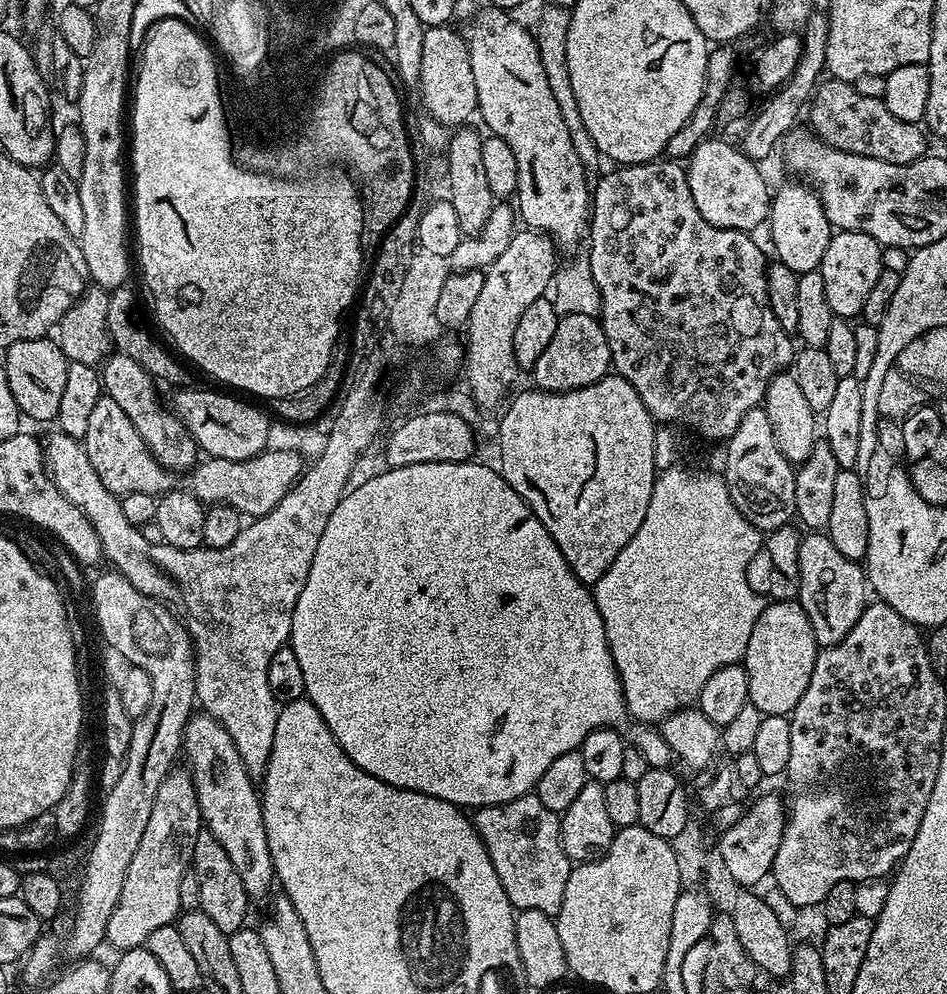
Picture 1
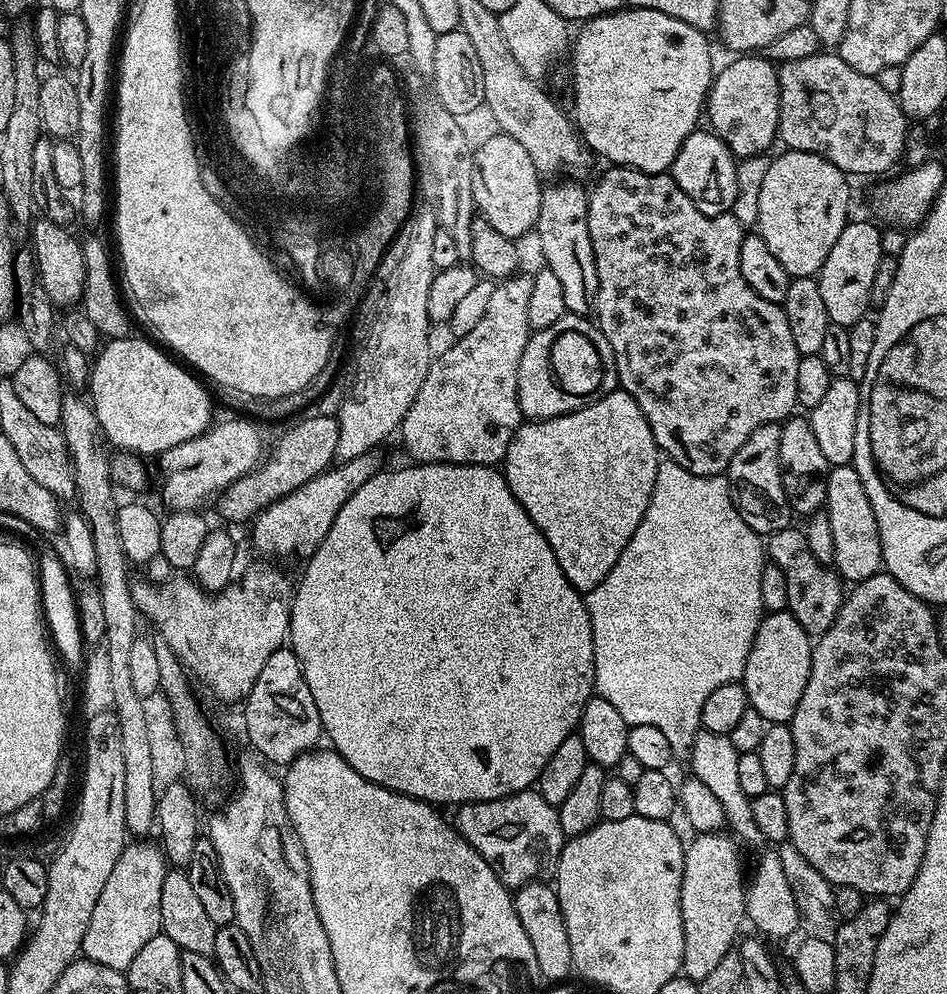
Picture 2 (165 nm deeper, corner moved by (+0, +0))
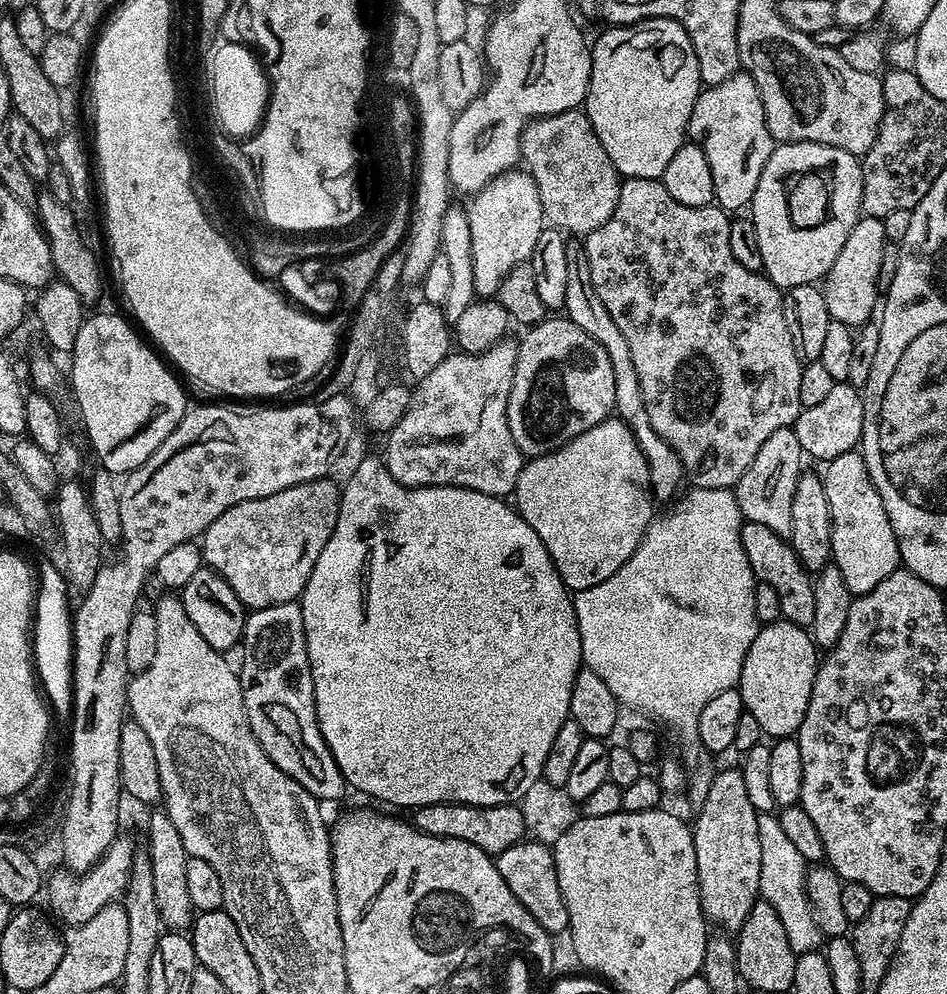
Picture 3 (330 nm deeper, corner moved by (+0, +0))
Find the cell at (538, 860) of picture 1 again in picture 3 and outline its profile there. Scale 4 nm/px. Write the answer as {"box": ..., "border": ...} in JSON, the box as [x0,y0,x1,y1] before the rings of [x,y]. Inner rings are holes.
{"box":[410,804,526,858],"border":[[[427,804],[411,809],[410,823],[422,834],[470,842],[493,858],[499,856],[502,850],[510,850],[510,846],[526,836],[523,814],[519,807],[511,804],[499,804],[493,808],[479,808],[469,804]]]}

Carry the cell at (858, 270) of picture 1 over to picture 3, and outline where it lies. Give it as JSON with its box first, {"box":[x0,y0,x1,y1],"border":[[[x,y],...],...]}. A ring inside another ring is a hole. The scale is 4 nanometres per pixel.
{"box":[822,215,889,330],"border":[[[861,215],[854,230],[850,230],[838,258],[834,258],[834,266],[830,266],[828,275],[822,281],[826,310],[830,310],[832,320],[856,330],[873,319],[878,308],[878,269],[882,267],[882,250],[889,242],[883,219]]]}

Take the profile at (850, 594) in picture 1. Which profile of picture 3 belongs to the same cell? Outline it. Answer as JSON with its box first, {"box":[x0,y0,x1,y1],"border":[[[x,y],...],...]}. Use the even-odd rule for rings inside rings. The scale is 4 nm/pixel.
{"box":[742,522,814,629],"border":[[[747,522],[742,528],[742,550],[746,550],[746,558],[750,558],[750,570],[754,570],[757,581],[777,592],[783,619],[799,628],[811,629],[814,622],[813,577],[802,566],[787,539],[774,534],[774,530],[766,530],[766,526],[758,526],[758,522]]]}

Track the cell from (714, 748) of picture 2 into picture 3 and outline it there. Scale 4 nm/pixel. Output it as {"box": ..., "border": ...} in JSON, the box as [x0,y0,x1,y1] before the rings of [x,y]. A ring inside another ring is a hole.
{"box":[758,813,826,954],"border":[[[759,813],[758,843],[762,850],[760,896],[777,911],[782,930],[786,930],[786,942],[790,942],[790,950],[798,954],[817,951],[825,943],[826,936],[814,920],[807,898],[806,878],[810,868],[802,854],[798,854],[797,848],[790,843],[790,838],[783,833],[779,815]]]}

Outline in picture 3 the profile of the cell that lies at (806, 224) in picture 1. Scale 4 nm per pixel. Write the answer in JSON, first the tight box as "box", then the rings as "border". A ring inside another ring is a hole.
{"box":[750,140,862,290],"border":[[[805,140],[793,144],[780,142],[773,147],[770,158],[762,170],[762,178],[758,178],[758,190],[754,190],[754,198],[750,205],[750,219],[754,222],[754,230],[758,230],[758,247],[762,250],[762,271],[777,288],[787,290],[794,286],[816,284],[823,281],[824,277],[828,275],[830,266],[834,266],[834,258],[838,258],[838,253],[842,251],[842,246],[845,244],[850,230],[854,230],[854,226],[860,221],[862,215],[860,209],[862,184],[861,161],[857,156],[846,150],[838,150],[834,146],[822,146],[818,142],[806,142]]]}

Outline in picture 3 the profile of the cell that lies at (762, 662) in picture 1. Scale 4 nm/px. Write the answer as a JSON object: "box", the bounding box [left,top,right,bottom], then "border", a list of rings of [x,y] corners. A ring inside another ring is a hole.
{"box":[740,619,818,738],"border":[[[779,619],[772,624],[761,627],[754,642],[750,642],[750,651],[746,653],[746,662],[742,662],[740,675],[740,697],[745,712],[754,714],[758,726],[762,726],[764,736],[770,738],[792,738],[802,726],[802,718],[806,718],[806,706],[810,706],[810,690],[814,690],[814,678],[818,667],[818,649],[812,641],[809,629],[799,628],[786,619]]]}

